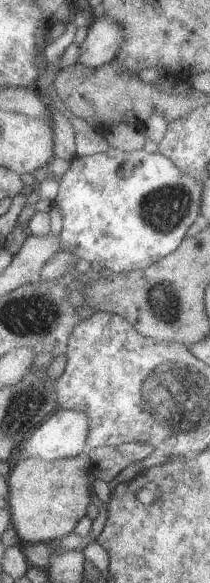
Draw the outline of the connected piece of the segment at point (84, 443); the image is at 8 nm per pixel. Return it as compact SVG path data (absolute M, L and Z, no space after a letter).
M60 407L41 425L36 434L21 446L17 461L34 457L52 462L76 458L88 450L90 434L92 434L92 422L84 410L80 412L80 410L68 410Z

